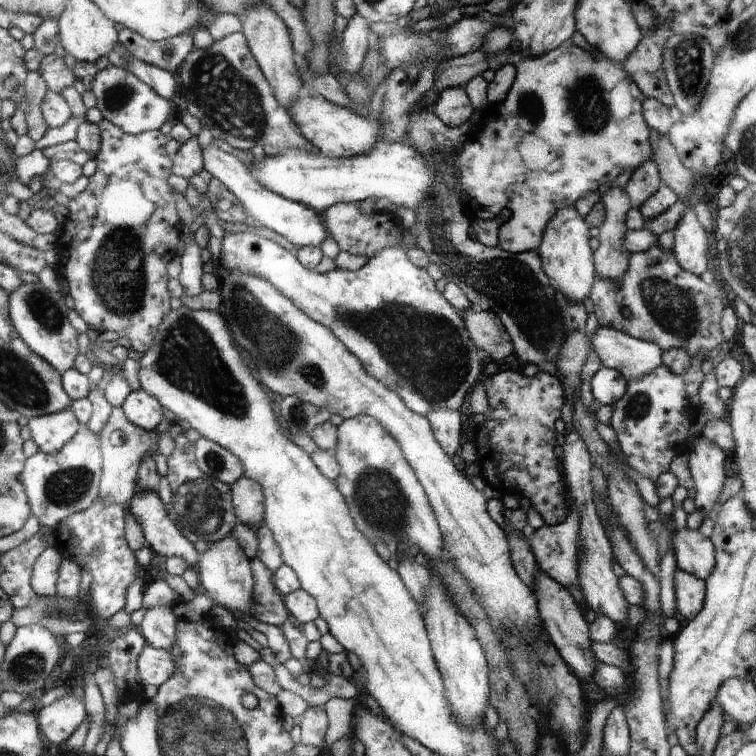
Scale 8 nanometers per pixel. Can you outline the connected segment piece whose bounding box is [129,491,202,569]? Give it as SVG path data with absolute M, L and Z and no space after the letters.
M138 491L129 504L130 513L140 524L146 544L154 555L161 555L166 560L179 557L187 563L188 568L196 569L202 556L195 544L187 540L172 522L156 492Z

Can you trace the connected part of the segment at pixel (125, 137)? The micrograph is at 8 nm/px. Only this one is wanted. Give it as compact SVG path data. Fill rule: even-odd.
M103 119L97 124L101 133L101 144L97 155L94 160L98 164L97 171L94 172L94 176L90 177L90 183L88 187L78 197L70 199L68 204L68 219L60 224L60 228L57 231L57 242L55 249L60 255L60 261L58 263L58 270L65 279L65 283L68 285L68 298L71 308L78 313L84 322L88 325L89 329L106 334L109 332L116 332L121 337L128 338L130 340L130 349L138 352L145 353L145 350L151 348L154 343L155 333L157 328L162 323L162 320L166 318L167 313L170 311L170 290L168 290L168 274L166 274L166 264L176 256L176 244L180 240L180 218L178 218L177 205L174 202L174 196L172 196L172 188L168 186L168 180L170 179L170 172L172 169L172 160L170 156L166 154L166 144L170 138L161 134L159 130L145 131L142 134L130 135L124 133L118 125L112 124L111 121ZM140 186L154 186L154 200L158 202L152 202L144 196L142 188Z

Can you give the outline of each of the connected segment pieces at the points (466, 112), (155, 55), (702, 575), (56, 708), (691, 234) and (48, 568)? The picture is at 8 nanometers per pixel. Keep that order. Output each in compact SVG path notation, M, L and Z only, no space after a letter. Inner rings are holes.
M453 87L440 92L434 114L444 124L458 127L471 122L471 117L474 115L474 106L472 106L464 87Z
M122 28L119 40L139 60L170 73L179 69L186 56L195 49L192 31L162 41L150 41L128 28Z
M685 527L674 532L671 546L677 568L706 584L715 568L715 551L711 540L698 530L690 531Z
M67 695L44 706L39 712L40 729L44 737L56 745L62 740L68 740L86 718L86 710L83 698L75 695Z
M695 211L689 212L679 222L674 232L674 247L672 252L678 264L688 273L700 276L706 270L706 250L708 238L704 228L698 222Z
M47 547L36 559L32 573L32 588L40 596L55 596L59 567L64 558L53 547Z

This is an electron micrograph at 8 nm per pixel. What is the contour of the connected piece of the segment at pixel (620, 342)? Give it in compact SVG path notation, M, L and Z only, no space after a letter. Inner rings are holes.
M599 326L592 345L602 366L616 370L626 382L640 380L663 364L663 351L656 344L634 339L613 327Z

